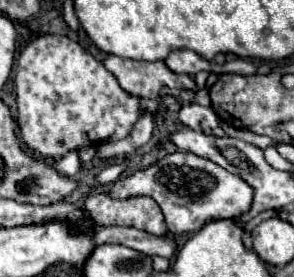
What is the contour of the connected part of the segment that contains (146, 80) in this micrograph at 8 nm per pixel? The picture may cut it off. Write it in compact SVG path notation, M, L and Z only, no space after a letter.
M107 56L103 66L117 78L119 86L137 98L151 98L159 94L163 86L175 90L193 90L199 86L191 76L171 72L165 62L143 62L143 60L123 60L119 56Z

